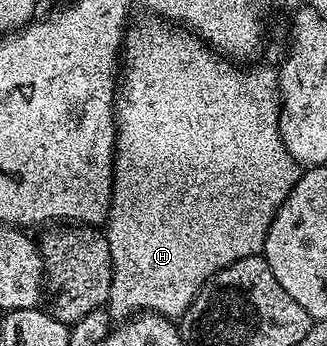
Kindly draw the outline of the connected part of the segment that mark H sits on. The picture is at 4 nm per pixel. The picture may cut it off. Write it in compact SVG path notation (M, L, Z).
M157 17L142 19L145 19L142 23L137 23L134 27L132 24L126 30L123 40L120 91L115 103L117 146L113 156L113 199L109 202L109 217L103 227L111 249L113 266L107 310L110 318L115 321L123 321L143 311L153 311L166 317L180 317L195 302L199 292L216 271L221 271L248 255L262 254L271 221L302 173L302 168L287 153L281 140L281 101L277 89L278 72L274 68L273 71L269 67L240 71L236 62L218 55L196 35Z

